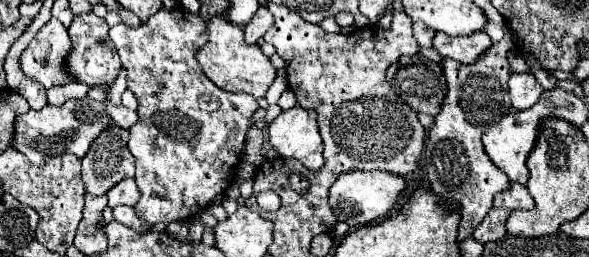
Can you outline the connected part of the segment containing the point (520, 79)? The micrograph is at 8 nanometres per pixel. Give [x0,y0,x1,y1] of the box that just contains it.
[508,74,544,110]

